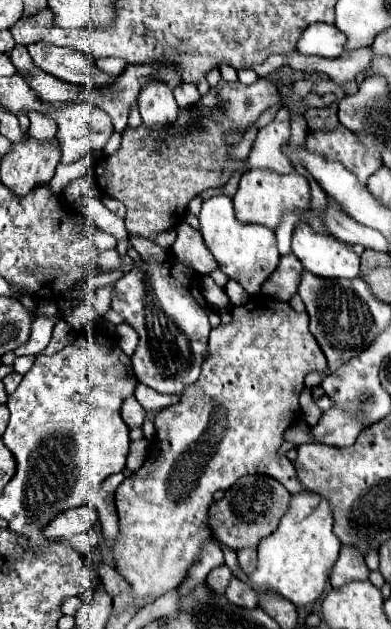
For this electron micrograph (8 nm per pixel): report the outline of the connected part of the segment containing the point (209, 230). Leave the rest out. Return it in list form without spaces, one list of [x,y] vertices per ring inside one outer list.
[[[217,195],[207,199],[203,203],[199,223],[201,223],[201,235],[205,239],[205,245],[211,249],[219,269],[225,275],[229,275],[229,279],[239,281],[247,293],[251,295],[259,293],[259,287],[277,269],[277,263],[279,263],[275,233],[265,225],[241,223],[235,217],[233,199],[227,195]]]

